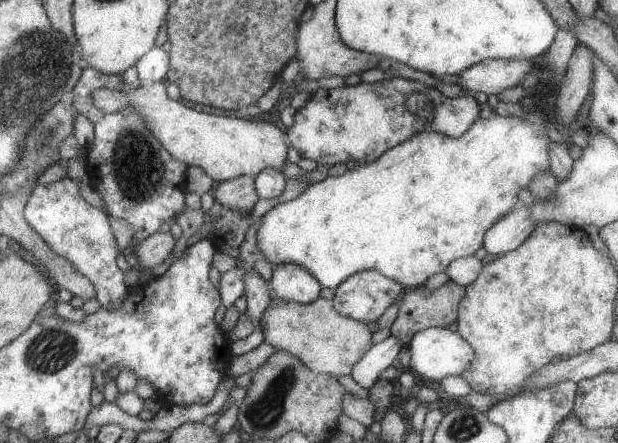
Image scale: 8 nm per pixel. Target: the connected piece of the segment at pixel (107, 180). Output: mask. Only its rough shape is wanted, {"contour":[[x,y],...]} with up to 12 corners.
{"contour":[[88,67],[73,107],[90,120],[87,182],[135,241],[186,211],[189,166],[133,107],[93,91],[143,87],[139,67]]}

